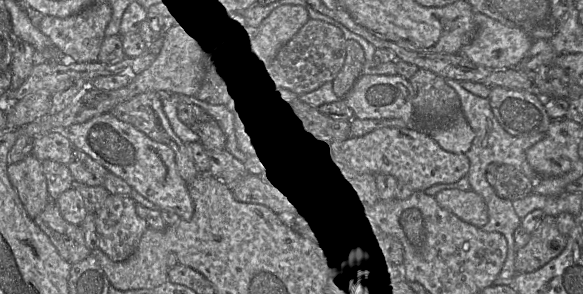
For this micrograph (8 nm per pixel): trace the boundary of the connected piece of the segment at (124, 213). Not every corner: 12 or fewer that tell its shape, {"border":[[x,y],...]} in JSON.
{"border":[[110,194],[95,214],[99,249],[126,260],[148,223],[131,196]]}

